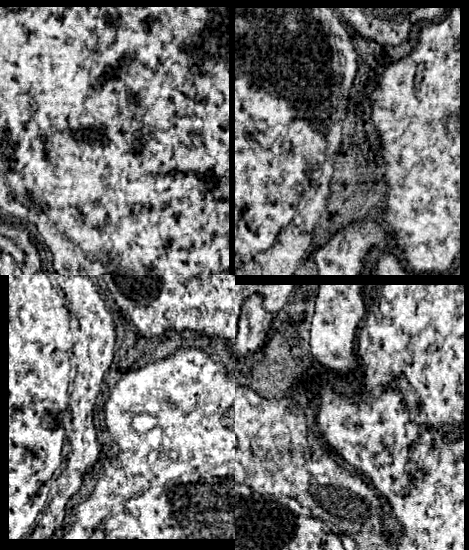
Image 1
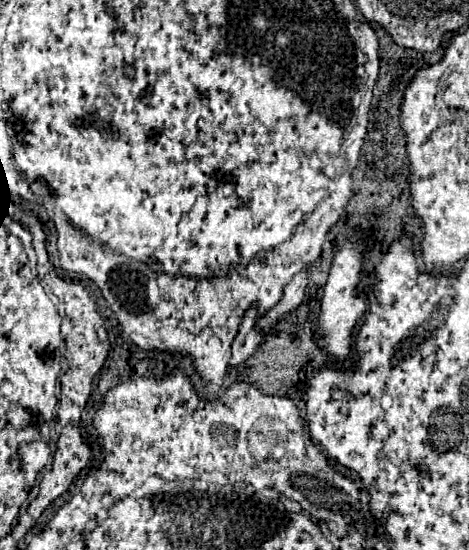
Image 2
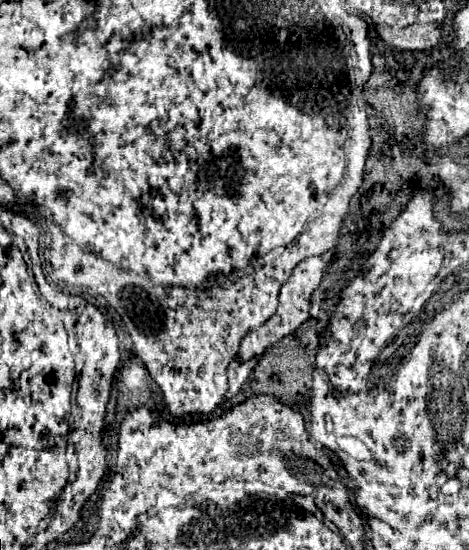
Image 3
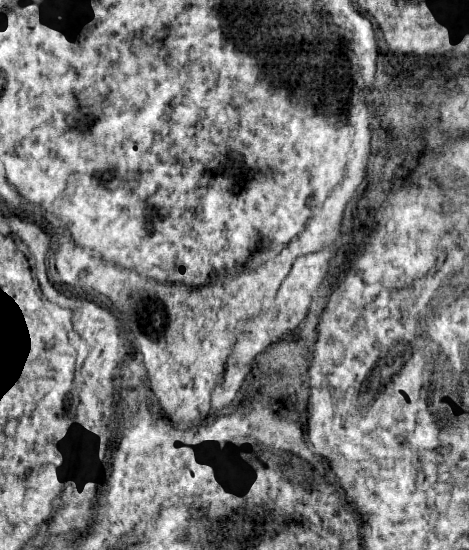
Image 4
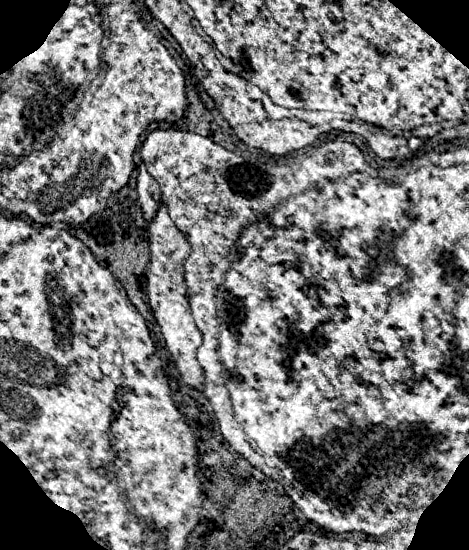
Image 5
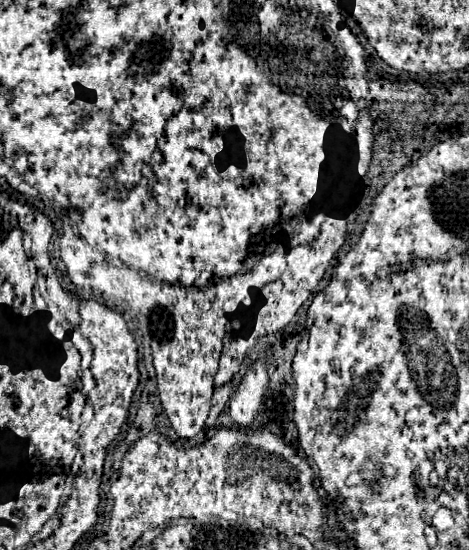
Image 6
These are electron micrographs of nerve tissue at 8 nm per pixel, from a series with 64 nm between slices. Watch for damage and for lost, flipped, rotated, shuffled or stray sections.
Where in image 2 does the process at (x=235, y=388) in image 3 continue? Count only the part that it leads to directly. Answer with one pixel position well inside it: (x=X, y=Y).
(x=245, y=345)

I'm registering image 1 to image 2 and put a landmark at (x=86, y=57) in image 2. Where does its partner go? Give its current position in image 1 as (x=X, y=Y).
(x=68, y=71)

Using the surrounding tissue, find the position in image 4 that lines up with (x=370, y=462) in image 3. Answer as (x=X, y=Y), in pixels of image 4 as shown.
(x=369, y=460)

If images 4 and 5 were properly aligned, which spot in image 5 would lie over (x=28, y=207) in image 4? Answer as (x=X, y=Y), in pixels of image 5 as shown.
(x=420, y=163)

